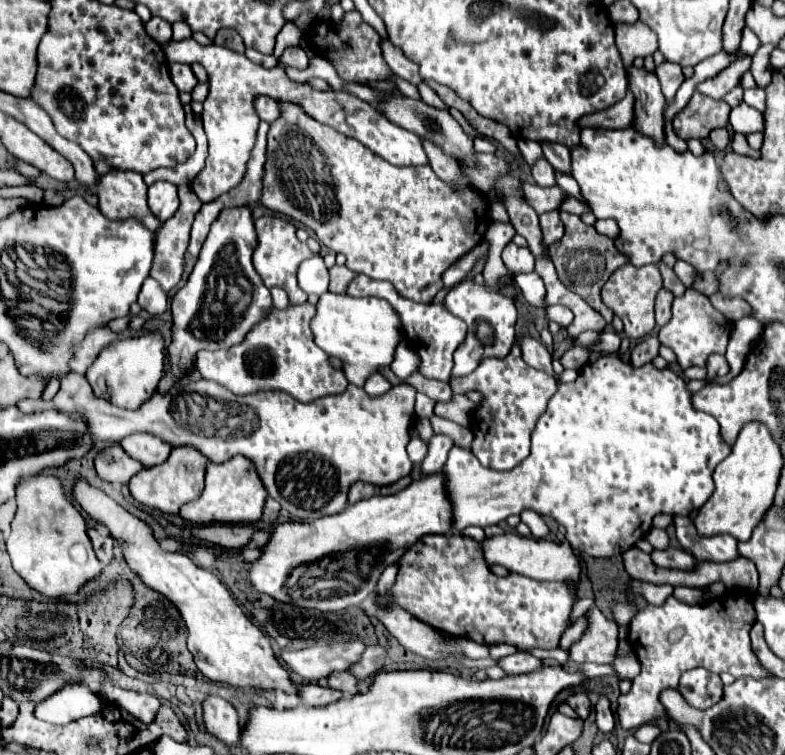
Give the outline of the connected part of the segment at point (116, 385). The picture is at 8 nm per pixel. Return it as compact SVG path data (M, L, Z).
M146 334L146 336L132 336L122 338L108 348L104 348L94 364L86 372L86 380L94 390L94 396L104 398L120 408L126 410L138 410L144 402L148 402L164 376L164 340L158 334Z

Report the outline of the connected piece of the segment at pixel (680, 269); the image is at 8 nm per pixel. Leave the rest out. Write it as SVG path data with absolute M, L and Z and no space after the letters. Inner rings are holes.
M678 260L678 262L676 262L674 272L676 272L676 276L682 280L682 284L688 286L688 288L690 288L690 284L692 284L694 278L696 278L696 270L694 270L692 266L688 266L684 260Z

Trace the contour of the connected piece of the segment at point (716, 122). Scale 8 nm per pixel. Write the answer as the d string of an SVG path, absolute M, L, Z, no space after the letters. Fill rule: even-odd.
M694 92L690 102L674 116L672 126L680 138L704 138L716 126L726 126L730 106L724 100L708 98L700 92Z

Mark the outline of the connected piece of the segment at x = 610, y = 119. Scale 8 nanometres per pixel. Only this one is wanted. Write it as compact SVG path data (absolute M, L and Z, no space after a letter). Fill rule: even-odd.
M628 90L624 100L616 102L612 108L604 112L596 112L592 116L580 118L580 126L600 126L600 128L628 128L634 120L634 96Z

